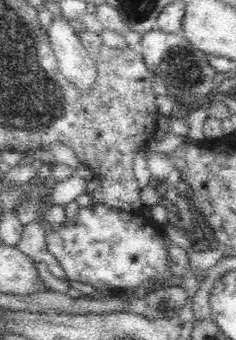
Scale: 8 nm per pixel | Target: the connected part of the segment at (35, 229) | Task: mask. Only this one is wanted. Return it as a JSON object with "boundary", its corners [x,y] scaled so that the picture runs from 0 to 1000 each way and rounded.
{"boundary":[[[169,635],[153,638],[136,656],[119,656],[119,662],[102,665],[68,726],[76,738],[89,738],[131,765],[186,774],[195,791],[203,791],[237,821],[284,821],[246,765],[203,738],[191,685],[169,662],[165,644]]]}

